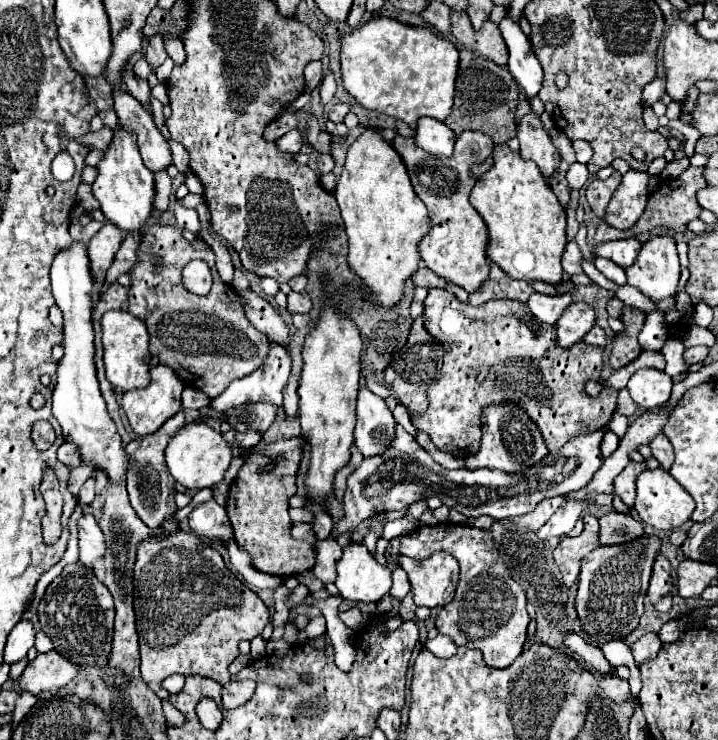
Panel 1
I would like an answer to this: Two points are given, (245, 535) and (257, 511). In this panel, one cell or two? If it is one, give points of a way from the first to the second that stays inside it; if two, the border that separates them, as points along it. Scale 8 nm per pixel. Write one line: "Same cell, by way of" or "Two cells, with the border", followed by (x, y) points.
Same cell, by way of (258, 525)

